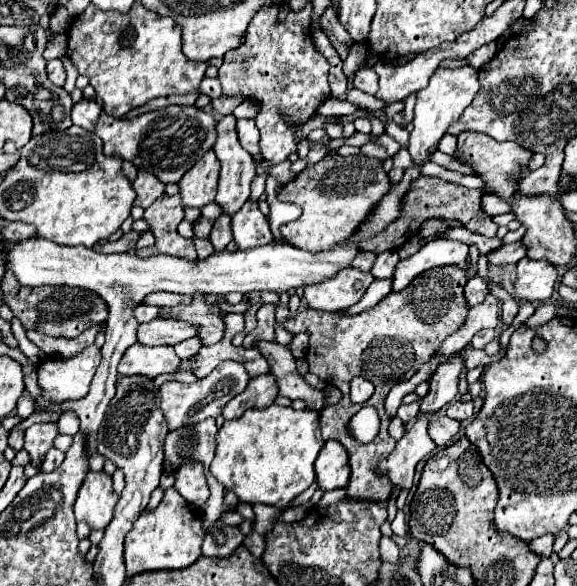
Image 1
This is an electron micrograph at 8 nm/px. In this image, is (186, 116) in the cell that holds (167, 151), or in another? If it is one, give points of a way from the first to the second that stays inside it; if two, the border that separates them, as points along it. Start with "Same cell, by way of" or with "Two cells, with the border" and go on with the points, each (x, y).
Same cell, by way of (165, 141)

